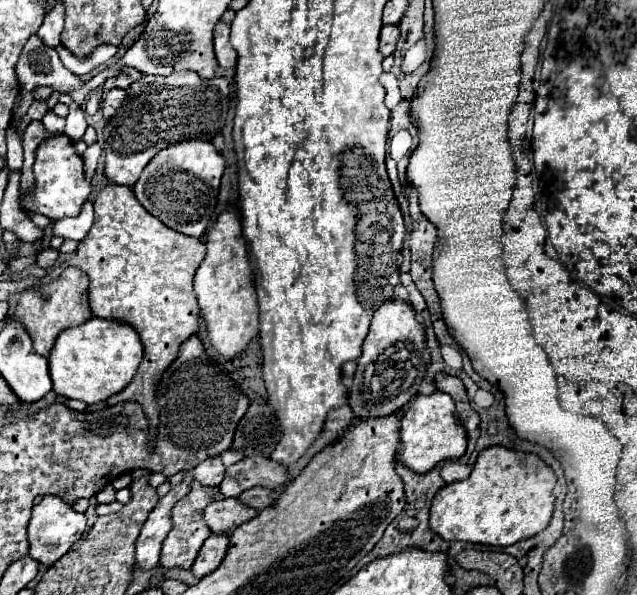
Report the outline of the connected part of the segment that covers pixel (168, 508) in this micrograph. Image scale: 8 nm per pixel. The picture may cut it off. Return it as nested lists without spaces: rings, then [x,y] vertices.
[[[190,481],[174,485],[164,497],[160,497],[156,509],[146,519],[136,543],[136,565],[140,569],[152,569],[160,563],[162,541],[172,529],[172,507],[188,493],[190,493]]]

